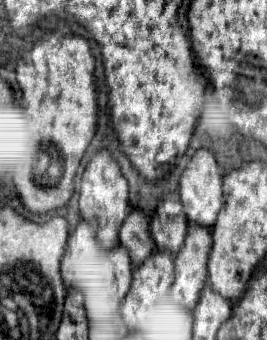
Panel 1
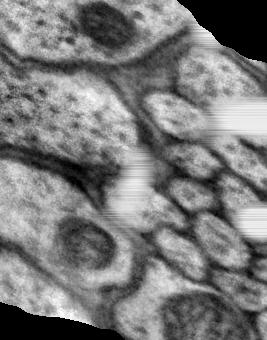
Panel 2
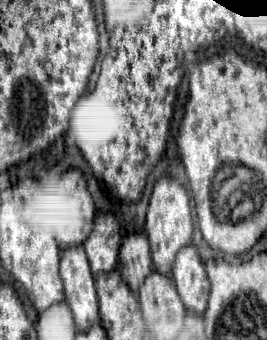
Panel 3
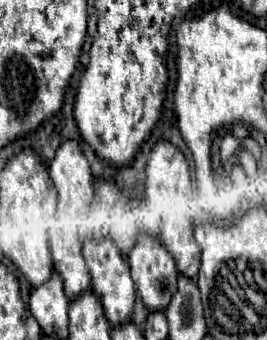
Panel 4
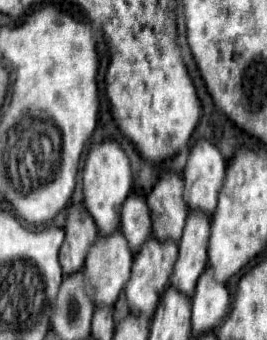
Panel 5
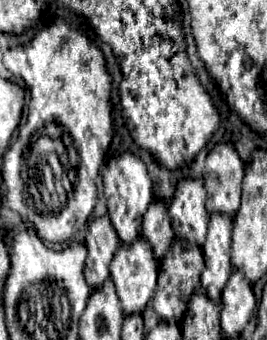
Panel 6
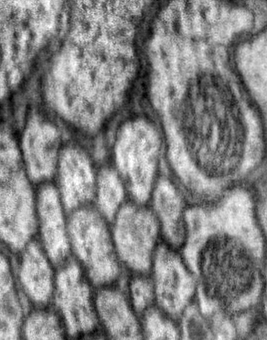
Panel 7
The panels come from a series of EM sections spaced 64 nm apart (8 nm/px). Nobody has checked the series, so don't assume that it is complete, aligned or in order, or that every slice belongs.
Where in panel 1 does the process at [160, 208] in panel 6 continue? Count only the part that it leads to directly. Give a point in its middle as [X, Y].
[135, 235]

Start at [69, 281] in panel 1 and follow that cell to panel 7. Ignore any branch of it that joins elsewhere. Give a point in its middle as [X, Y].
[168, 204]

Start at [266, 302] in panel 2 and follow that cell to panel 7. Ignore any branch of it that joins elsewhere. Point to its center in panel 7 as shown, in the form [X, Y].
[174, 287]

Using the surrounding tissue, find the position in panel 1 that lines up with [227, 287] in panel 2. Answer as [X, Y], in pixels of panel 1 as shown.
[69, 305]

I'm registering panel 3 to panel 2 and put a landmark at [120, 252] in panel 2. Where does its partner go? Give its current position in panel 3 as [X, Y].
[219, 229]

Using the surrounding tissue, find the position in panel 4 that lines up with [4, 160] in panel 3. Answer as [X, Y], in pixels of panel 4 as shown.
[0, 137]

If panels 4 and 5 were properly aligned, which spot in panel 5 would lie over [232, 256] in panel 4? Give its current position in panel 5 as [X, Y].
[27, 256]

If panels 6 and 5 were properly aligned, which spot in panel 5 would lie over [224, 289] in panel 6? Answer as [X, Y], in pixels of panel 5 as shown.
[197, 282]

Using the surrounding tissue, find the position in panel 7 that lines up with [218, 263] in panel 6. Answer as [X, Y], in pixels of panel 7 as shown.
[51, 234]

